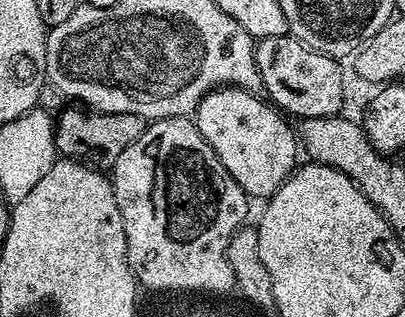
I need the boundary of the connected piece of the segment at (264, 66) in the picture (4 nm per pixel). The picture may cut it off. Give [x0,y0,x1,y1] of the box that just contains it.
[256,33,345,120]

